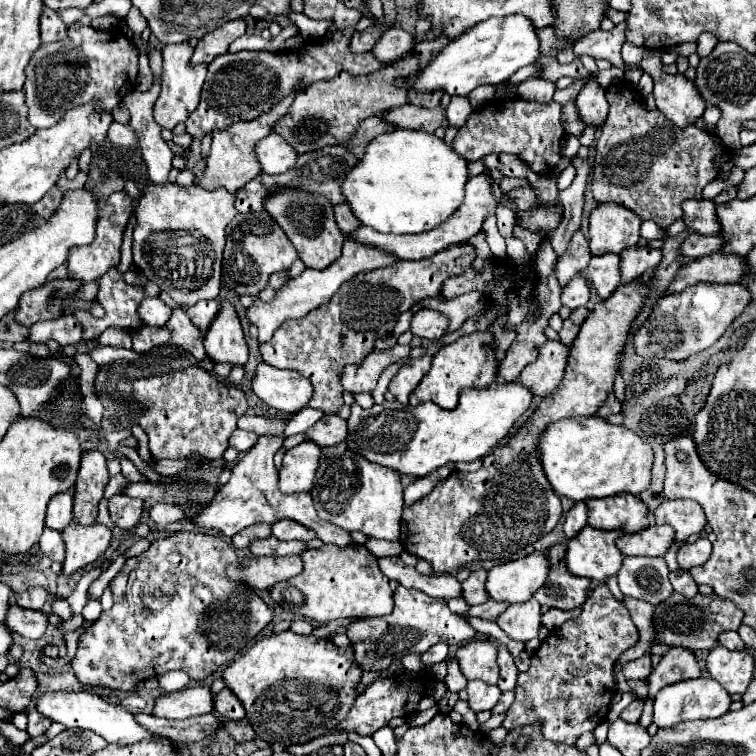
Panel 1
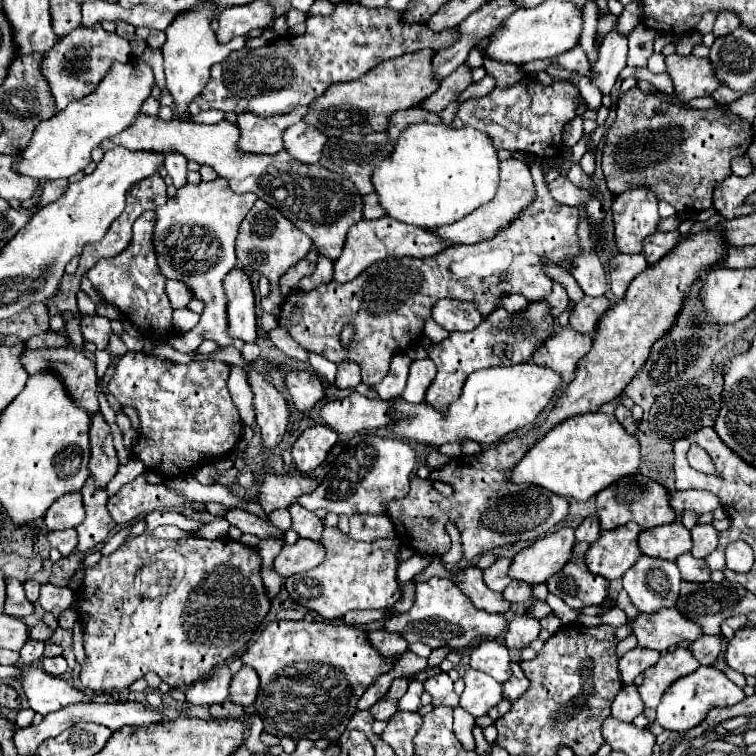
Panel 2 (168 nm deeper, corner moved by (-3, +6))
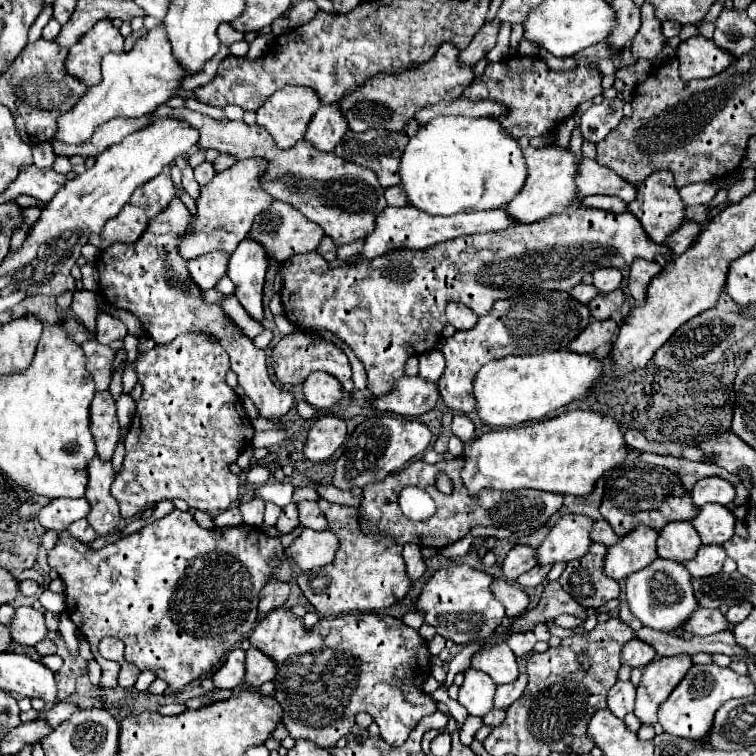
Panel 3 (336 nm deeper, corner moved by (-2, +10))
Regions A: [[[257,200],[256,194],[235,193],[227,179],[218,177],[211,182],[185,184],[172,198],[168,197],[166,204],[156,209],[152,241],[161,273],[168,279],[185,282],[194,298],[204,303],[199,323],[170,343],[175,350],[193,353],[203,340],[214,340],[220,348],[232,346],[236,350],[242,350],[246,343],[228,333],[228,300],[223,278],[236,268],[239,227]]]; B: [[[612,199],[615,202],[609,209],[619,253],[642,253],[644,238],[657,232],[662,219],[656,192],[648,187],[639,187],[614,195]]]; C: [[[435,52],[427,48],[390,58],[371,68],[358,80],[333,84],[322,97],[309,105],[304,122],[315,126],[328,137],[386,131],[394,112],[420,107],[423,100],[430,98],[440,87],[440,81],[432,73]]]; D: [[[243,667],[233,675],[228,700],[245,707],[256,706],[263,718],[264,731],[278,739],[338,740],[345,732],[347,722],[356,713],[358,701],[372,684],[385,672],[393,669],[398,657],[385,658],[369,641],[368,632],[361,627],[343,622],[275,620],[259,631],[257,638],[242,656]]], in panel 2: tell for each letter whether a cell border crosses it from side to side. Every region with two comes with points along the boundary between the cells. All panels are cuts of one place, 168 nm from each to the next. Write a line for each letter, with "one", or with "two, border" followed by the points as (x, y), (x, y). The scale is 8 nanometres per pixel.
A: one
B: one
C: one
D: two, border (244, 665), (246, 664), (253, 668), (259, 678), (255, 703)

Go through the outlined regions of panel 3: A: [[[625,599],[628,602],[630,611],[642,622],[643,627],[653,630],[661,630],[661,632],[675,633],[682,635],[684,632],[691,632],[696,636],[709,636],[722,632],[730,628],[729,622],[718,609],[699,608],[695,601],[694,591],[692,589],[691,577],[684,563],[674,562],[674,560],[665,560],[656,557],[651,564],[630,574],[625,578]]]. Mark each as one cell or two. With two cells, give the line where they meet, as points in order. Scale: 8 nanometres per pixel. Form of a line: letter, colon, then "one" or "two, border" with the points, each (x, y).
A: two, border (698, 608), (687, 618), (676, 633)

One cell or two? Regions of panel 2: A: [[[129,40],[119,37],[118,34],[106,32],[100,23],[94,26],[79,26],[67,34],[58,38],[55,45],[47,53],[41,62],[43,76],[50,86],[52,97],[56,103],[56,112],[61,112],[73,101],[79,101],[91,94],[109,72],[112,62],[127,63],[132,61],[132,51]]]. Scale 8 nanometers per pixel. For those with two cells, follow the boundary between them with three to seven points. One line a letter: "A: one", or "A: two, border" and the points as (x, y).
A: one

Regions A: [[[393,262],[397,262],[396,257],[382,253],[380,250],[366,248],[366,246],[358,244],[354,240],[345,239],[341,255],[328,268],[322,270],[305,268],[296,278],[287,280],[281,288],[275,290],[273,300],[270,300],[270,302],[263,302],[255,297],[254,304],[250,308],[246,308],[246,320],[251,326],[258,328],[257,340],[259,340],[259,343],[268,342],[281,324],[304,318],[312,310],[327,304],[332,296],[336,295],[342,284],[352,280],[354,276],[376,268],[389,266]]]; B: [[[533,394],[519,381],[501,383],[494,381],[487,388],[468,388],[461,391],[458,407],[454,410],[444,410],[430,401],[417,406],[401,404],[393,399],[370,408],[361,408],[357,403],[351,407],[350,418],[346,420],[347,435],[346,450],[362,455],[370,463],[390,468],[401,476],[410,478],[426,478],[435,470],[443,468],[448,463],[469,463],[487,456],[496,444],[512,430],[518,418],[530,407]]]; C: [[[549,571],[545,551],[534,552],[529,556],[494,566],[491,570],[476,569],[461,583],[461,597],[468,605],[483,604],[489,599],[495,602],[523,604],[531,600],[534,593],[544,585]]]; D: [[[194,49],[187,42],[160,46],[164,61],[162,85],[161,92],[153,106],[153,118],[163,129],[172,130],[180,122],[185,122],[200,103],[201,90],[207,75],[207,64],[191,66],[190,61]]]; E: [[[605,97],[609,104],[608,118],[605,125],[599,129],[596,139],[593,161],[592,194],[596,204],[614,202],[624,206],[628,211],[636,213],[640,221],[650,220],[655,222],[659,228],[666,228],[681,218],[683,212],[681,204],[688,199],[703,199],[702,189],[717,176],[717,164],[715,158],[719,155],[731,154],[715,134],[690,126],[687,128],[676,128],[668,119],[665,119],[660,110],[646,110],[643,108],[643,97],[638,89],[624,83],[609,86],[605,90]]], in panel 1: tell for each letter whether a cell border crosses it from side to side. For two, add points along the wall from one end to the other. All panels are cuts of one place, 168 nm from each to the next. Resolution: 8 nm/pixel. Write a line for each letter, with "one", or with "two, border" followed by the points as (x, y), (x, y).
A: one
B: one
C: two, border (487, 571), (484, 587), (489, 598)
D: one
E: one

